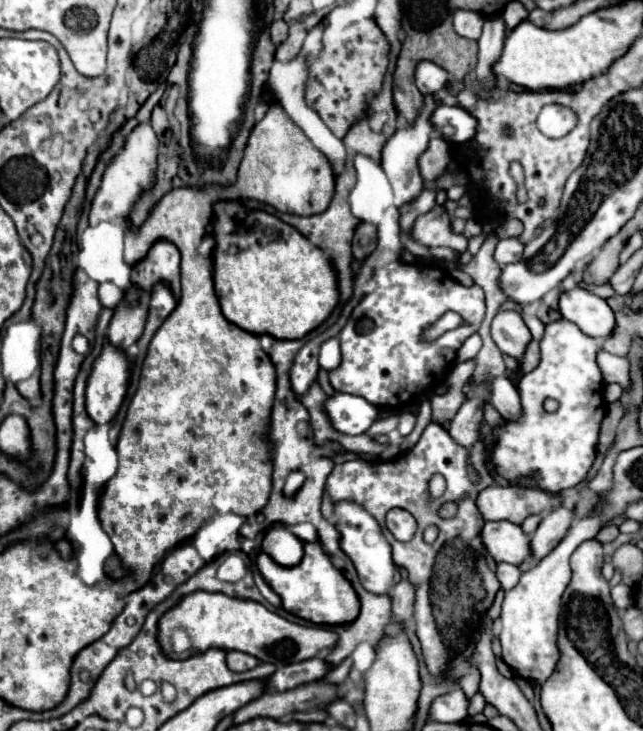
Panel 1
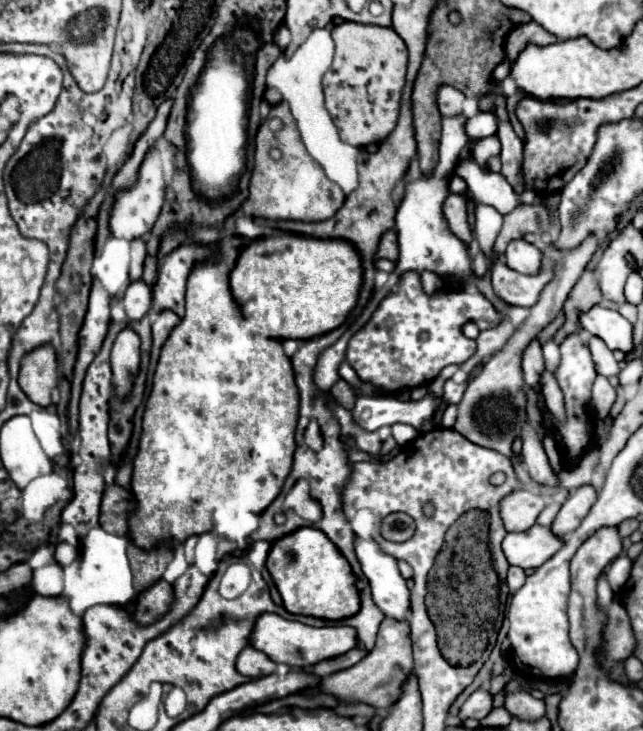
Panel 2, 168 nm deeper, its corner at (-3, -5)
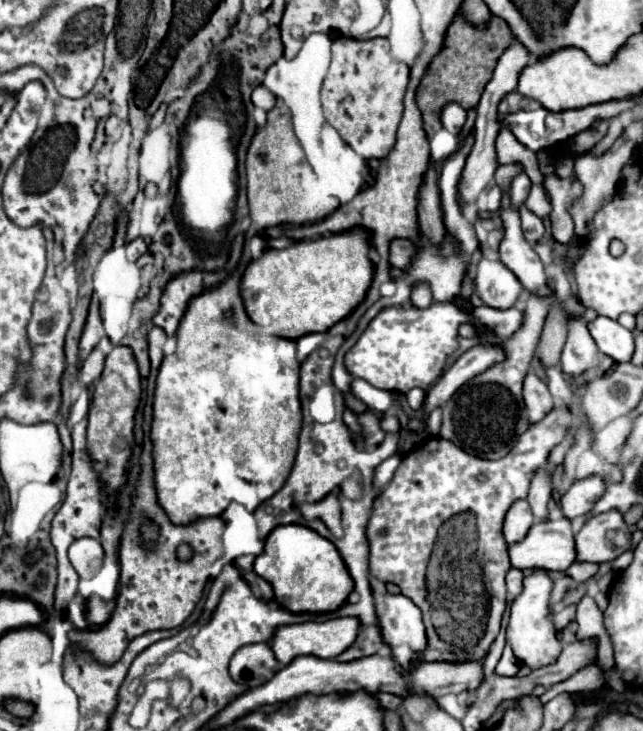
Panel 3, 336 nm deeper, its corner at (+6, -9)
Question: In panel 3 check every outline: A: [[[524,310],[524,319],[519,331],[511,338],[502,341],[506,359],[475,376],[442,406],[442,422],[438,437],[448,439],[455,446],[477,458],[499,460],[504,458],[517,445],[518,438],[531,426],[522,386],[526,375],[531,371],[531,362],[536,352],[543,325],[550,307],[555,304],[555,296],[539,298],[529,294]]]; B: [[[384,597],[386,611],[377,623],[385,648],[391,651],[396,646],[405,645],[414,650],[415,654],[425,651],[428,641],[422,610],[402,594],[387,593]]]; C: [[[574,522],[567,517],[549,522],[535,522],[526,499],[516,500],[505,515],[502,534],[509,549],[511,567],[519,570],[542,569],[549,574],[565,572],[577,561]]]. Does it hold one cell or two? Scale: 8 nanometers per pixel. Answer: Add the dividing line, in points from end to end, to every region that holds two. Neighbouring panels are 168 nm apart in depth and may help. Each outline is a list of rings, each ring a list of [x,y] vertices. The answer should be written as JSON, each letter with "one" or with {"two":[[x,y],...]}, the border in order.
{"A":"one","B":"one","C":{"two":[[536,522],[528,529],[523,538],[508,545]]}}

